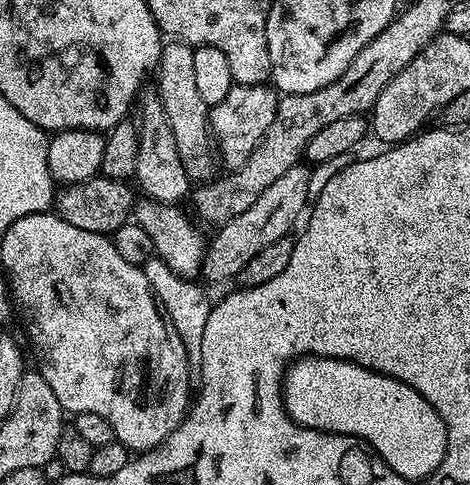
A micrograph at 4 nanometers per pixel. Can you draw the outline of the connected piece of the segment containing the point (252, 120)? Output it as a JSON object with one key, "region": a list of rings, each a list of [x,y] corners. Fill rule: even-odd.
{"region":[[[233,84],[227,91],[223,103],[212,106],[209,111],[209,128],[213,131],[213,139],[219,150],[219,161],[232,171],[243,167],[247,159],[251,159],[251,151],[267,135],[267,127],[271,127],[271,119],[275,119],[279,93],[272,84],[239,85]]]}

